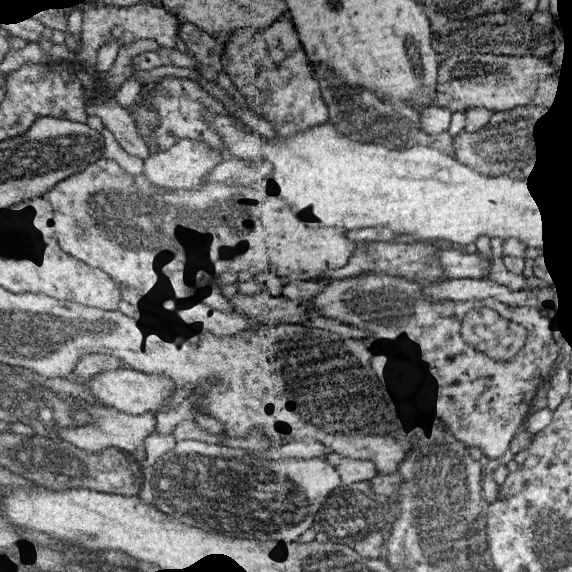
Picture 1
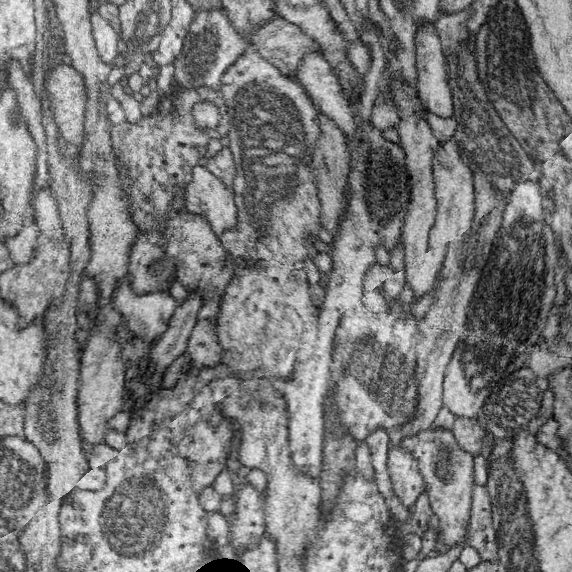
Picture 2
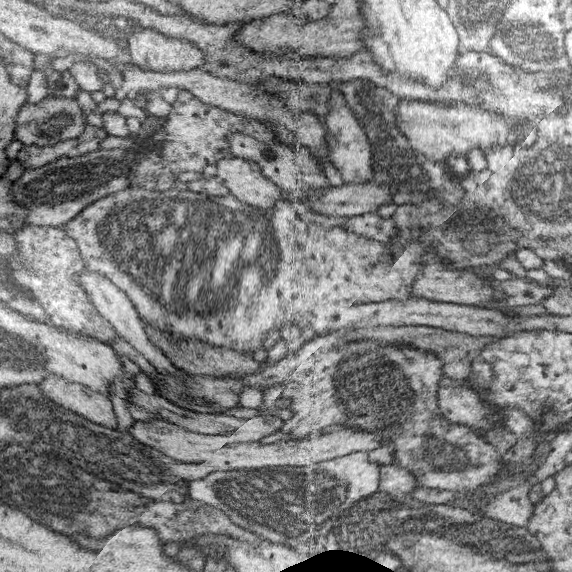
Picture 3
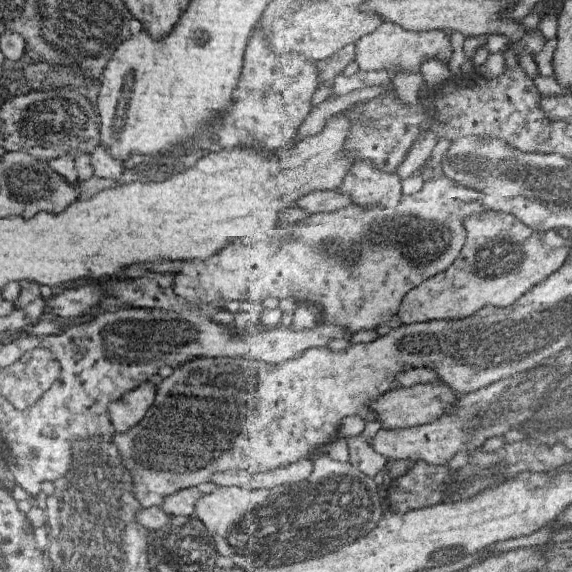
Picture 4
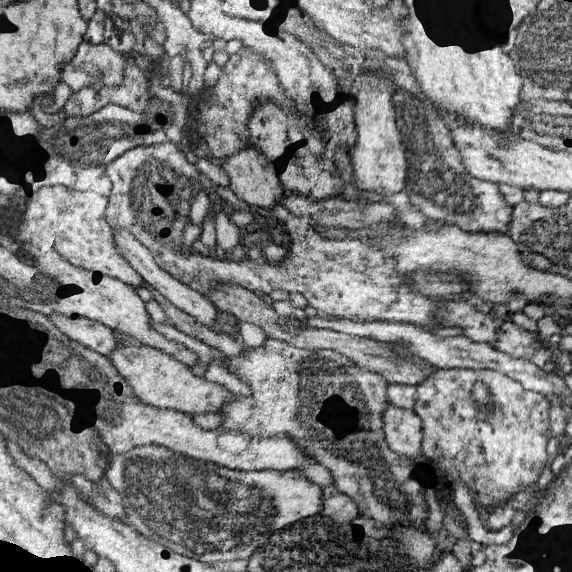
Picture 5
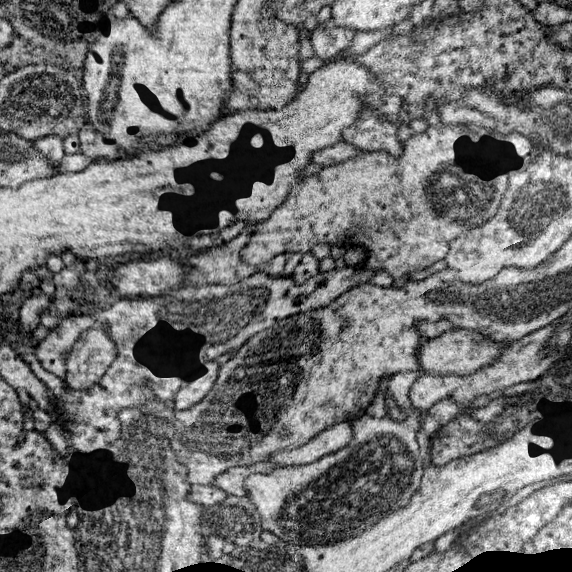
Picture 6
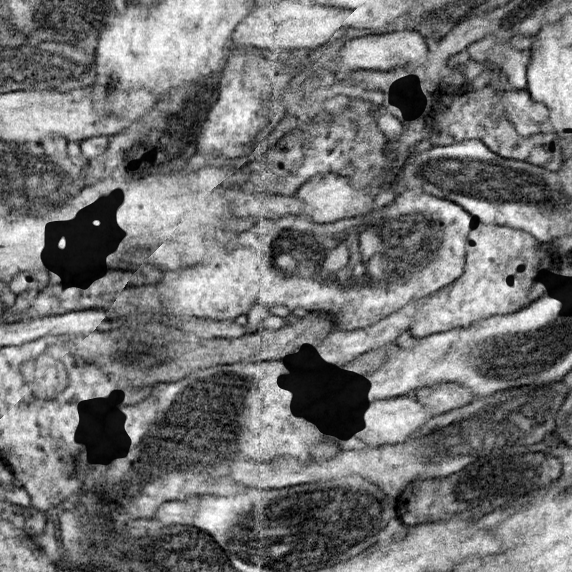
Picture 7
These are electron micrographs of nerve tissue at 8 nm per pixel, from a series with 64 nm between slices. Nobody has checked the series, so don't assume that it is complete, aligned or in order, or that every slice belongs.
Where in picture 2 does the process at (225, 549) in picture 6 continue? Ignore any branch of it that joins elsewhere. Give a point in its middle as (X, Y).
(547, 437)

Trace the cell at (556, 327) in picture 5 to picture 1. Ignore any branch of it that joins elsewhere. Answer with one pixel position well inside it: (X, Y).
(514, 249)

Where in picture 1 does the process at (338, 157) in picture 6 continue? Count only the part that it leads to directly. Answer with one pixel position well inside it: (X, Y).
(232, 173)

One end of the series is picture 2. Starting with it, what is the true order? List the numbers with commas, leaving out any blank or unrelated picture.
2, 3, 5, 7, 1, 4, 6

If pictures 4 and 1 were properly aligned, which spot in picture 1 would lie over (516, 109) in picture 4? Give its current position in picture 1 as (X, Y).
(22, 96)

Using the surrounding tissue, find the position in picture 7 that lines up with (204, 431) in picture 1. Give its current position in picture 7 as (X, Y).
(332, 464)

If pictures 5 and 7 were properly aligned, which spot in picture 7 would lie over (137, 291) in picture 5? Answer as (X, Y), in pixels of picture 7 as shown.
(416, 342)

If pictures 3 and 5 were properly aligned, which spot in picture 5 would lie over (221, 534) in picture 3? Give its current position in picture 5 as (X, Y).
(118, 531)

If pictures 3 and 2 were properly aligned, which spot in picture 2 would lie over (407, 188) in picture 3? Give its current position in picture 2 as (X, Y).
(156, 371)

